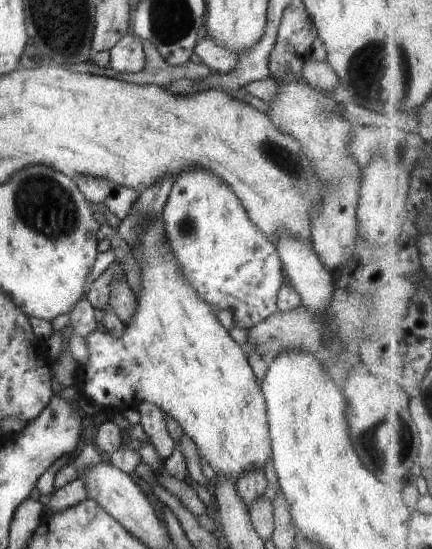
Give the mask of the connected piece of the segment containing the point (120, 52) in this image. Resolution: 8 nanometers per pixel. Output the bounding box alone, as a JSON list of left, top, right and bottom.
[109,31,146,73]

